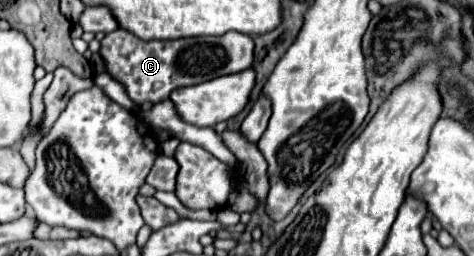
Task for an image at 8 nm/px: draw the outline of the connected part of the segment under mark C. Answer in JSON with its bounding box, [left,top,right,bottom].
[100,29,254,105]

